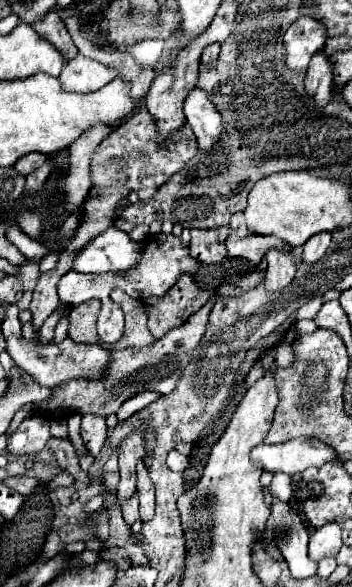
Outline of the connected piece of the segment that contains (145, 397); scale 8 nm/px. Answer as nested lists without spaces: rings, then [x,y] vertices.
[[[141,392],[141,394],[133,396],[133,398],[129,398],[127,402],[123,402],[123,406],[119,408],[117,418],[119,418],[119,420],[127,420],[127,418],[131,418],[137,410],[141,410],[141,408],[149,406],[149,404],[151,404],[151,402],[155,402],[157,398],[159,398],[159,394],[157,394],[157,392]]]

